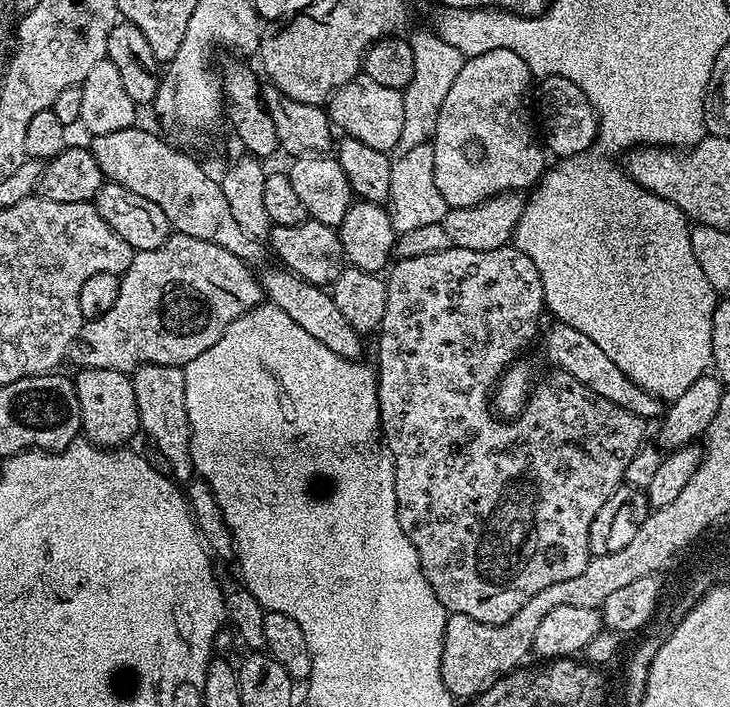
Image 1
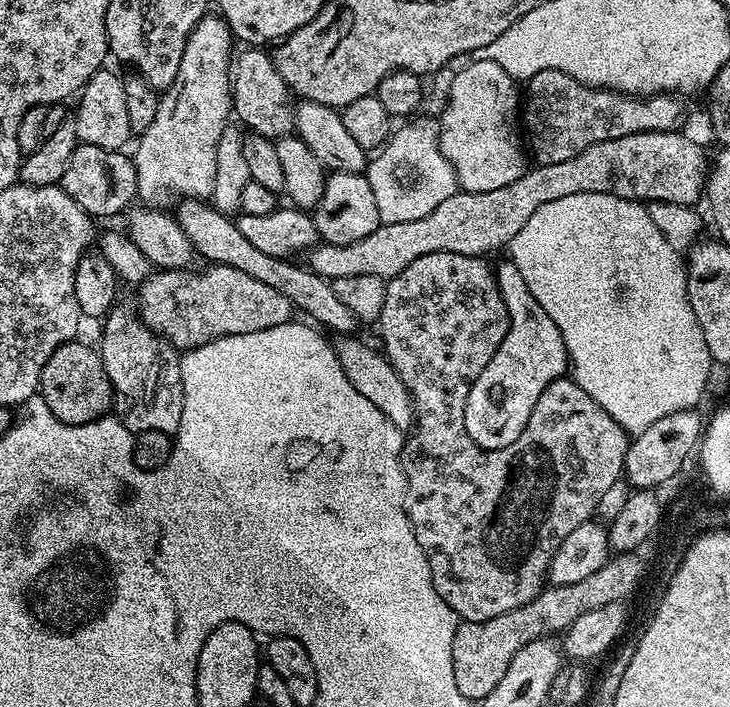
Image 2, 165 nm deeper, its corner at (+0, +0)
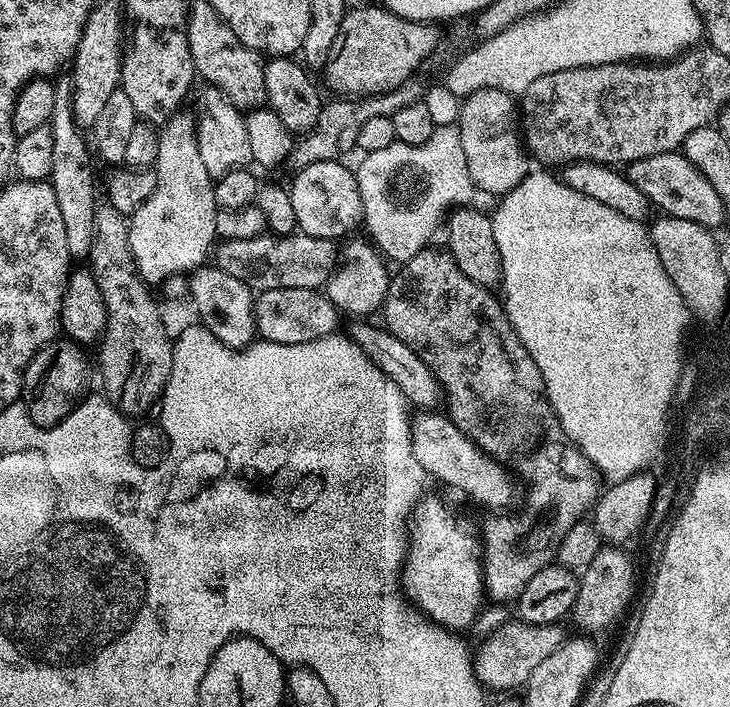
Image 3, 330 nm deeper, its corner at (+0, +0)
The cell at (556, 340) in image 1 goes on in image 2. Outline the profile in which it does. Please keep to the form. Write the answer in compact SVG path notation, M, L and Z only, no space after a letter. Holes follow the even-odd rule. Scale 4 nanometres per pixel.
M504 258L500 265L495 265L494 271L506 306L508 329L502 346L494 350L494 358L486 362L486 370L482 370L470 386L464 411L466 434L470 434L472 441L485 452L502 450L516 441L524 424L530 422L530 414L542 390L546 390L550 382L561 379L570 368L566 342L562 342L554 318L550 318L550 314L542 310L538 298L530 294L518 266L514 266L510 258Z

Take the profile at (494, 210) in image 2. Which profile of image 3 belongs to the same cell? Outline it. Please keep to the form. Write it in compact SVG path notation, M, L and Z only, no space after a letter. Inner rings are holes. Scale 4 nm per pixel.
M265 234L258 238L226 240L214 252L215 267L226 270L257 293L275 288L323 289L338 267L337 241L314 238L303 234L275 236Z

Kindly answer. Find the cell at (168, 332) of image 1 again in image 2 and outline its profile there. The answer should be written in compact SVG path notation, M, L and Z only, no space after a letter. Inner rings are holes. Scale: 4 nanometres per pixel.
M212 264L204 267L208 268L202 269L201 272L178 268L156 270L138 288L140 292L138 311L144 325L151 332L157 332L165 340L171 342L177 350L197 348L223 336L254 334L254 330L282 326L293 319L292 303L282 294L278 294L278 290L266 286L266 282L258 282L258 278L250 278L250 274L242 274L242 270L234 270L225 264Z

